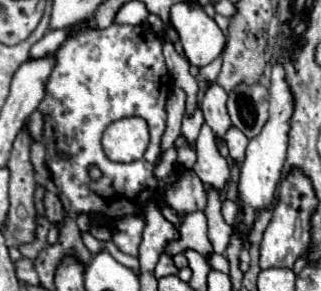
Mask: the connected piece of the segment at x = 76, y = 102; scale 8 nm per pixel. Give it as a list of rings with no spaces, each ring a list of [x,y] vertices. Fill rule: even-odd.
[[[113,23],[111,27],[107,27],[103,31],[91,29],[91,31],[85,31],[81,35],[69,37],[63,41],[63,45],[57,51],[57,65],[47,81],[47,87],[45,87],[47,95],[39,105],[39,111],[41,111],[43,121],[45,121],[43,145],[47,149],[47,157],[49,157],[47,167],[51,171],[51,177],[57,179],[57,191],[65,203],[67,215],[77,217],[81,213],[95,213],[95,211],[103,213],[115,225],[111,229],[111,241],[119,247],[119,251],[133,255],[133,257],[139,255],[143,229],[147,225],[145,223],[145,209],[151,201],[159,203],[161,215],[169,223],[173,223],[175,227],[179,227],[183,223],[183,215],[179,215],[173,207],[169,207],[165,203],[165,193],[167,193],[169,185],[173,185],[179,179],[179,173],[183,169],[177,167],[165,179],[155,177],[155,167],[163,157],[161,137],[163,137],[165,125],[167,125],[165,103],[167,103],[169,91],[173,87],[161,49],[163,49],[163,41],[149,25]],[[113,115],[139,115],[147,121],[151,141],[149,141],[149,147],[141,159],[131,161],[131,163],[115,163],[115,161],[107,159],[107,155],[101,147],[101,135],[105,131],[105,121],[113,121]],[[89,165],[97,165],[103,171],[103,177],[99,181],[89,179],[89,175],[87,175]]]

